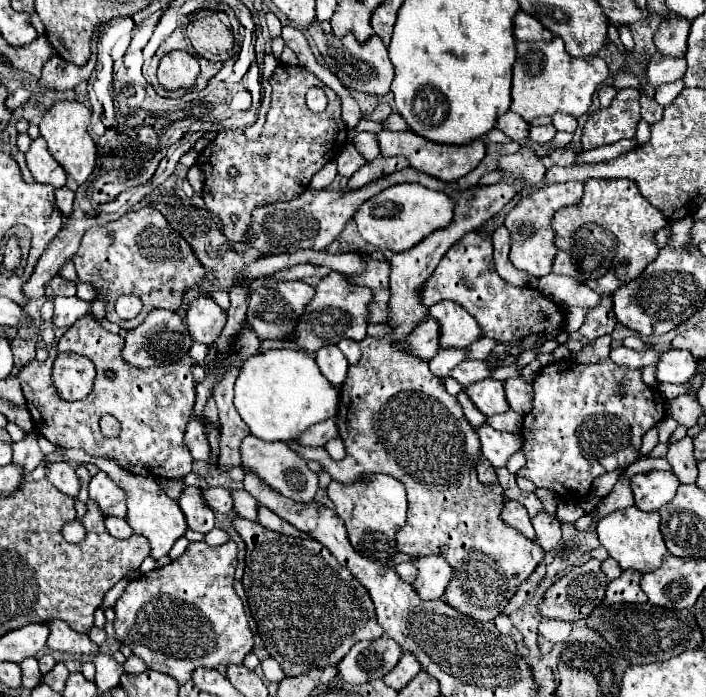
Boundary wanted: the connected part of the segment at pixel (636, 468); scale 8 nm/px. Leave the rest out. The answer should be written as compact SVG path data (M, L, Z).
M645 457L628 466L625 469L624 473L620 476L620 478L622 478L622 476L628 476L629 478L631 478L636 474L645 473L652 470L667 471L671 470L671 466L665 458Z

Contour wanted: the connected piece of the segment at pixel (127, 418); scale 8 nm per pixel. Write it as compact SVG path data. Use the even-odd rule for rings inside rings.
M90 314L82 316L74 326L70 326L64 336L58 340L56 346L50 348L48 360L46 362L30 362L26 368L22 368L18 380L22 384L24 396L26 396L26 406L32 414L34 420L34 428L46 436L54 446L60 448L80 448L92 456L114 456L116 462L124 468L130 470L134 474L140 476L152 476L152 478L184 478L190 470L192 470L192 458L190 452L184 446L184 432L186 432L186 422L190 420L190 414L194 412L194 398L196 398L196 382L192 376L192 368L196 366L196 360L192 360L190 356L184 356L180 362L170 364L170 366L162 366L162 368L134 368L134 366L126 366L126 362L122 362L122 338L118 334L110 334L108 330L104 330ZM60 352L76 352L82 354L86 358L90 358L94 362L96 368L96 378L94 378L94 386L92 392L82 398L82 400L74 400L68 402L64 398L60 398L60 394L56 392L52 380L52 362ZM106 372L112 372L112 376L106 376ZM100 412L110 412L118 422L120 422L120 434L114 438L106 438L100 434Z

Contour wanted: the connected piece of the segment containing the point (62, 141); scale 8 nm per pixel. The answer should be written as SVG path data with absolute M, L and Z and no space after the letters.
M58 102L40 120L40 134L46 140L50 154L78 184L84 184L96 166L96 144L86 130L90 124L90 116L90 108L80 102Z

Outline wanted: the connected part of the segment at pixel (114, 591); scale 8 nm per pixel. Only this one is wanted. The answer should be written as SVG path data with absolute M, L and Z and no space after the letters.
M122 578L114 587L112 587L104 597L101 608L103 610L113 607L118 598L124 593L124 588L130 584L128 578Z

